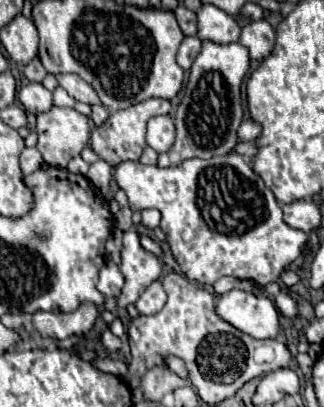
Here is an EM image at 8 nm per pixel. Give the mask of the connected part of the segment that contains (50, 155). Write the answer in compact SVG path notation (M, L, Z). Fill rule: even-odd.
M53 107L37 115L37 135L37 149L43 161L51 167L65 169L67 163L89 145L89 119L75 109Z

